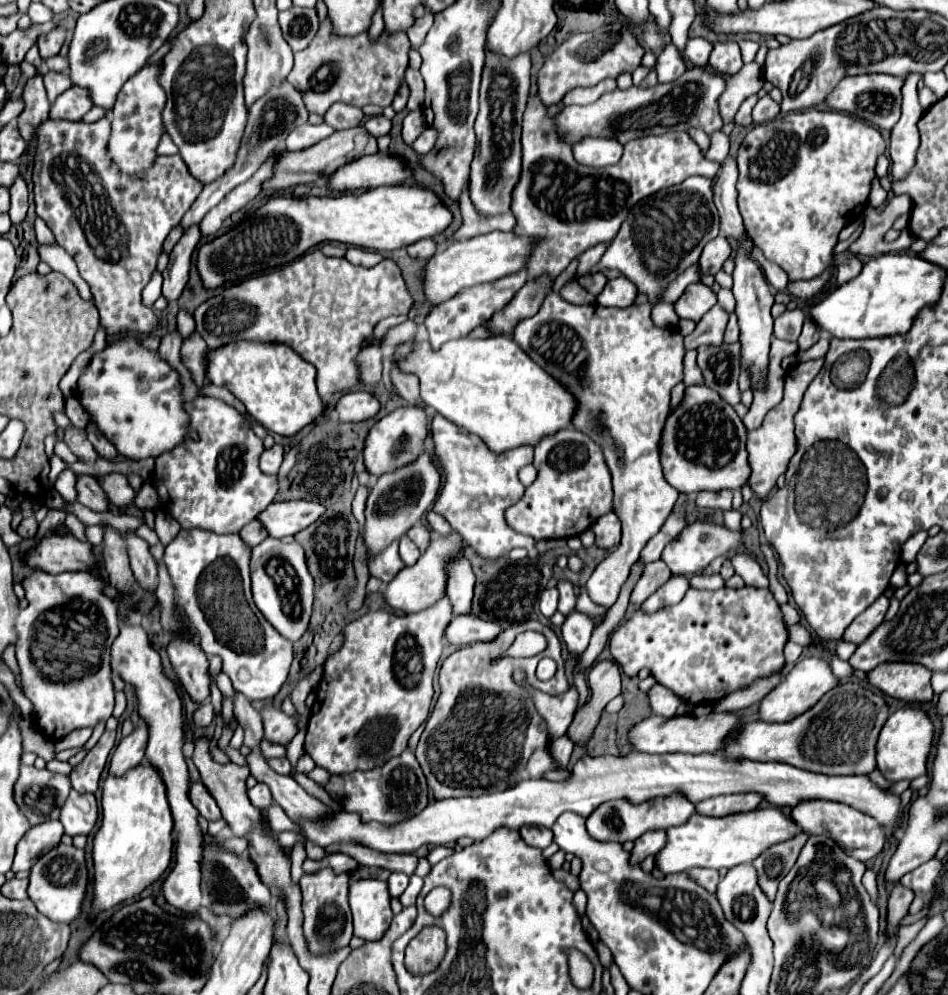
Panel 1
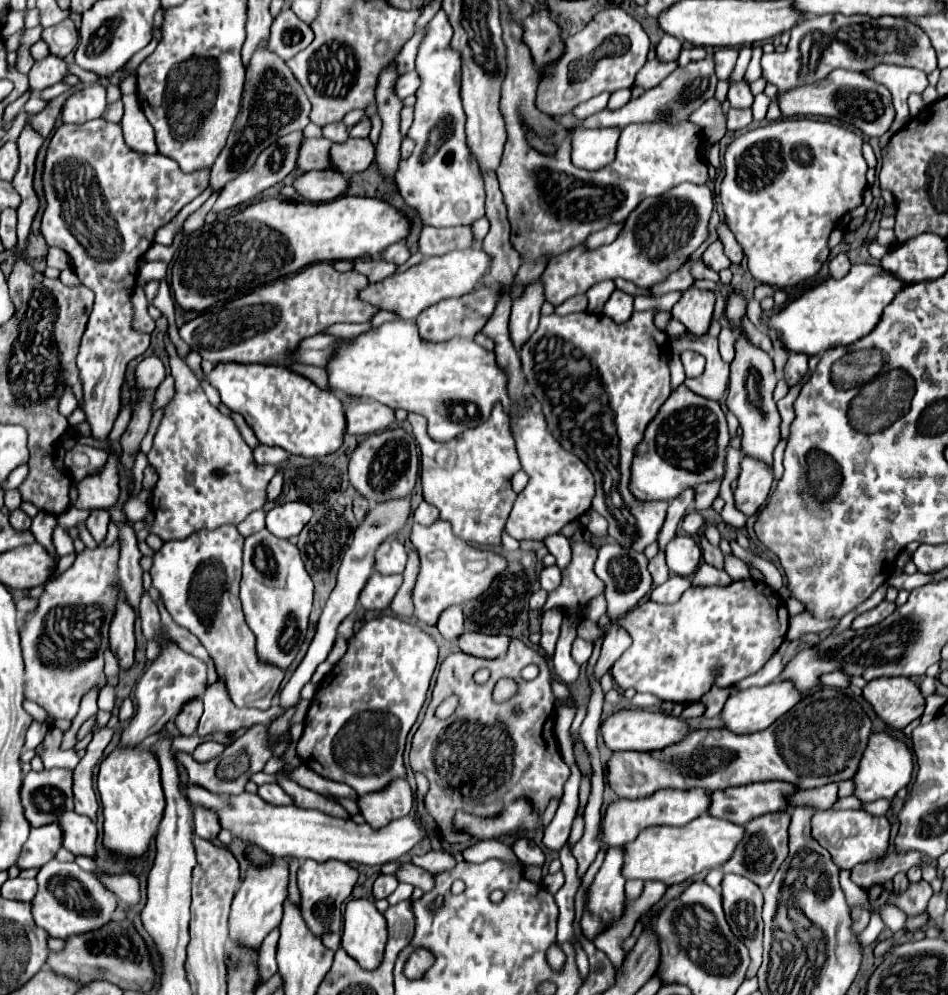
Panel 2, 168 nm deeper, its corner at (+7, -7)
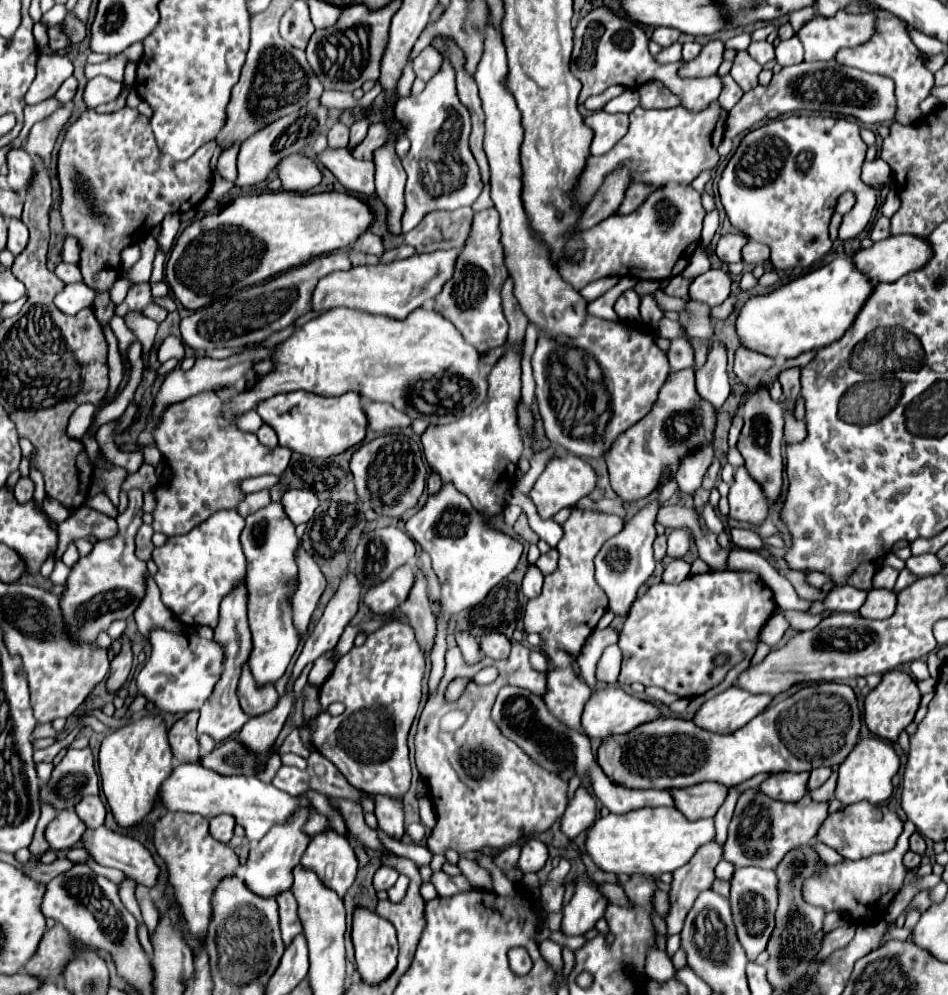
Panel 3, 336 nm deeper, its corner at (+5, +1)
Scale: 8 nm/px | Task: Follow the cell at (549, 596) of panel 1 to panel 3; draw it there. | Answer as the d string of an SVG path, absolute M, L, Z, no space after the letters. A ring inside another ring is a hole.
M530 566L524 576L524 582L522 582L522 592L528 598L536 598L542 590L542 584L544 584L544 576L540 574L540 570L536 566Z

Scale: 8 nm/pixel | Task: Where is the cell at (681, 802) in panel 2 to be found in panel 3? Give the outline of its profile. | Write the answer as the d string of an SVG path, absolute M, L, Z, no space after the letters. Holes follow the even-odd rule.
M704 782L696 786L688 786L682 790L668 790L674 798L674 806L688 818L712 818L722 802L726 800L728 788L716 782Z

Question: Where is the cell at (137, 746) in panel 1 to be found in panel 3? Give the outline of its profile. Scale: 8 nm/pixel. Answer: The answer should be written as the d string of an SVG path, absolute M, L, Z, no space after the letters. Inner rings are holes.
M152 628L148 640L152 644L152 652L136 678L138 694L144 696L150 704L154 704L160 712L180 714L198 710L204 704L204 700L212 694L212 688L220 678L220 646L214 640L208 642L196 634L174 634L162 628Z

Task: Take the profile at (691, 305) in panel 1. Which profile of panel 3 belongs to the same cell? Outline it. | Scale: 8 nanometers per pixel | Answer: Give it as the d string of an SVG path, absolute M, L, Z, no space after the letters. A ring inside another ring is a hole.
M708 270L706 274L698 276L690 288L688 296L694 302L702 302L708 306L722 304L730 294L730 276L724 270Z

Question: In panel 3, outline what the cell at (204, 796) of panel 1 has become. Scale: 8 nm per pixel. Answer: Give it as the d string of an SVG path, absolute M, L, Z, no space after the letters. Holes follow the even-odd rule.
M220 814L220 816L214 816L210 820L210 834L220 840L220 842L230 842L232 838L232 832L234 832L234 818L228 816L228 814Z

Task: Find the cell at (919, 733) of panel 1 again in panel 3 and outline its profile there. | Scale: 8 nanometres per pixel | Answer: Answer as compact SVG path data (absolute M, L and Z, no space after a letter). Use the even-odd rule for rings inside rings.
M878 736L862 738L852 750L852 754L848 754L848 758L840 764L834 798L840 800L844 806L862 802L862 800L872 802L872 804L886 802L892 796L892 778L898 770L900 770L900 756L890 742Z

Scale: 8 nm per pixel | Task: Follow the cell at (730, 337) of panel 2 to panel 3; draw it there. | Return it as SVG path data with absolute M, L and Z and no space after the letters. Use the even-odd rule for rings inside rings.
M740 346L734 354L734 374L746 384L748 378L760 370L768 370L774 366L774 360L760 354L760 352L754 352L750 348L744 348Z

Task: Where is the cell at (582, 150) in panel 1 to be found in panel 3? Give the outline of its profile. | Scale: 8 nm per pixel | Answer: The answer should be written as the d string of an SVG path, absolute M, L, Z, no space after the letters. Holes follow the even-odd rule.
M600 110L588 116L584 122L594 132L590 144L592 156L602 156L610 152L616 146L616 142L628 132L628 114L608 114Z

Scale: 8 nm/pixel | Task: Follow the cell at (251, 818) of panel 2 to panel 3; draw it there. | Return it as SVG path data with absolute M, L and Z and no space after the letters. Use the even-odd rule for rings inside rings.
M192 762L180 764L170 774L170 778L162 786L160 796L164 800L164 806L172 812L194 812L204 818L214 818L218 814L234 816L236 824L240 824L246 830L246 838L250 846L256 846L272 826L288 822L302 808L308 810L308 820L302 826L302 832L306 836L314 838L324 830L332 828L328 816L320 814L306 796L294 798L286 792L276 790L272 784L260 782L256 776L222 776L216 774L214 770L202 768L200 764L192 764Z

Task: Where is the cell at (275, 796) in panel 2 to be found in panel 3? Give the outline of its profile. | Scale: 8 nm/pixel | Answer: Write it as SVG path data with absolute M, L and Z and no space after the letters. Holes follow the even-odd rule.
M318 752L308 758L306 770L280 766L272 780L272 786L288 792L290 796L304 796L308 790L314 790L330 798L348 798L360 802L360 790L350 786L348 780L336 770L336 766L332 766L332 762L328 762L324 756L320 758Z

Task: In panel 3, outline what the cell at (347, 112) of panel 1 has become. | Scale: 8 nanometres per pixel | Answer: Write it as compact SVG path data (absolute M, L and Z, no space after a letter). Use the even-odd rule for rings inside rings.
M342 122L334 124L328 130L328 146L332 148L340 148L340 146L348 146L348 138L350 138L350 128Z

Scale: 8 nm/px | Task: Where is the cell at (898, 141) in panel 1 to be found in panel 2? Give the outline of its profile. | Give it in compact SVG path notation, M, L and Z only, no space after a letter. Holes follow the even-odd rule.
M882 64L882 66L874 66L870 70L866 70L866 74L870 80L884 84L894 98L894 108L896 108L896 122L892 124L892 128L888 130L888 134L884 136L886 142L880 142L880 148L888 146L888 138L900 130L908 118L908 96L912 92L922 94L924 88L928 86L926 74L922 74L922 70L914 70L908 66L890 66L890 64Z

